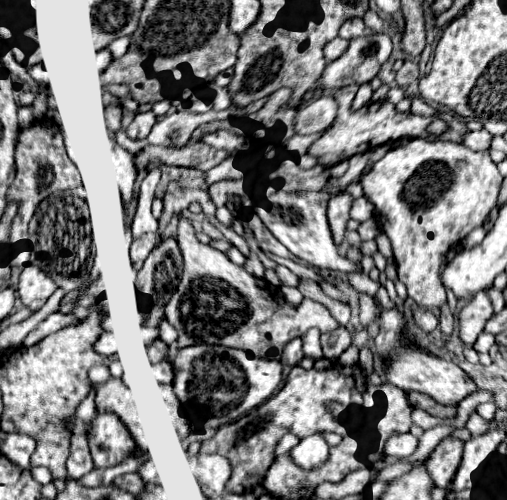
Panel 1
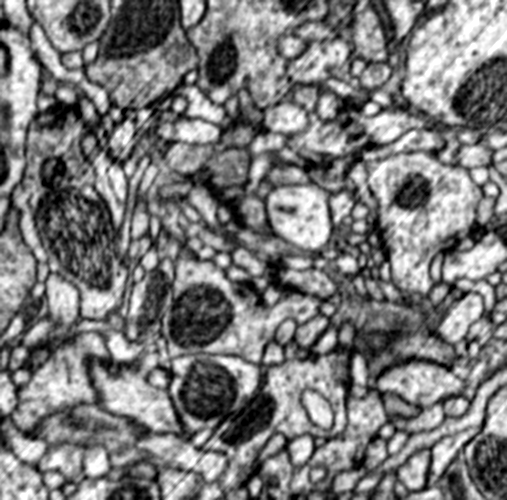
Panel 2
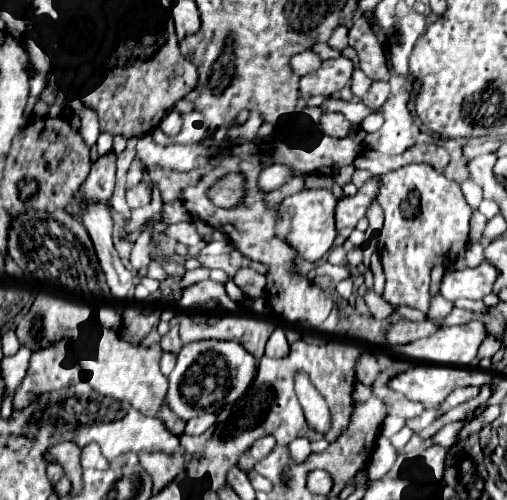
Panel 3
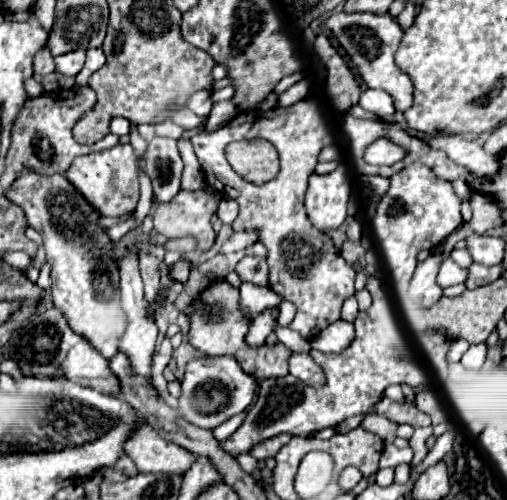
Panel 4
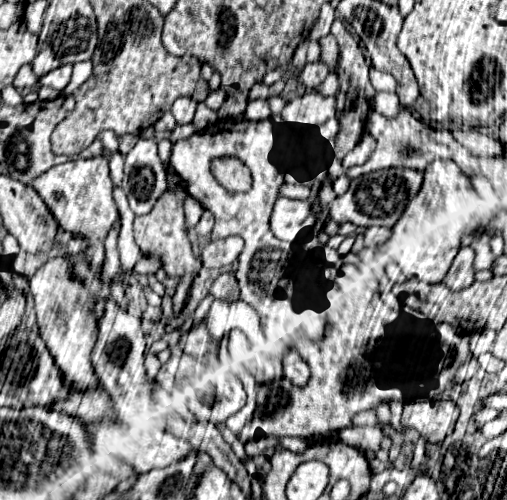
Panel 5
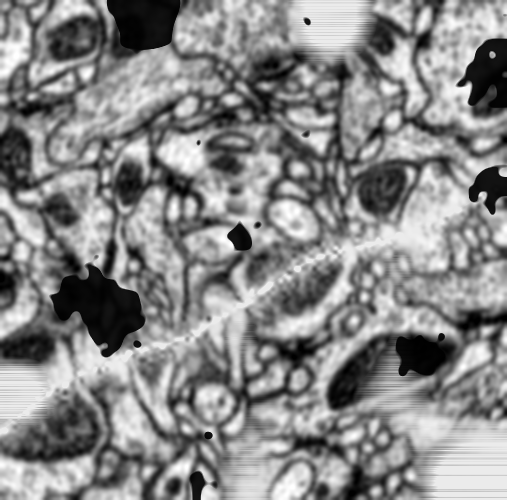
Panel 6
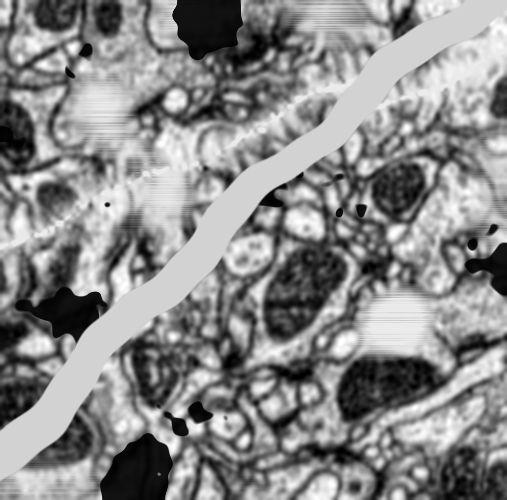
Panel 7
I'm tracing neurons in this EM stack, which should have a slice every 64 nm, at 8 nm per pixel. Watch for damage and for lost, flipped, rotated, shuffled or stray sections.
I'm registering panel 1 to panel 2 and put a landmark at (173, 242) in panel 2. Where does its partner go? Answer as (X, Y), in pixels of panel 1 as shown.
(175, 233)

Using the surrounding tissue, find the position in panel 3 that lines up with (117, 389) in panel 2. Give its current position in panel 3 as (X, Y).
(117, 374)

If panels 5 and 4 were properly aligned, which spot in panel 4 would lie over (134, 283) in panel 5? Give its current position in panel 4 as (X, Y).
(153, 270)

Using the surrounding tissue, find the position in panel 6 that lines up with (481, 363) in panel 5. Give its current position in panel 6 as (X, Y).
(488, 354)

